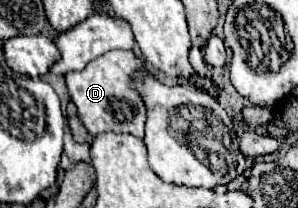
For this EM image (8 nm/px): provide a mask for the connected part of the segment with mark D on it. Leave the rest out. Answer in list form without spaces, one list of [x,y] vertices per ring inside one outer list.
[[[107,51],[105,55],[87,63],[83,71],[73,71],[65,75],[65,85],[71,101],[77,105],[79,119],[91,135],[97,133],[133,133],[143,139],[145,127],[145,105],[141,105],[141,97],[129,89],[129,73],[141,65],[141,59],[133,51]]]

